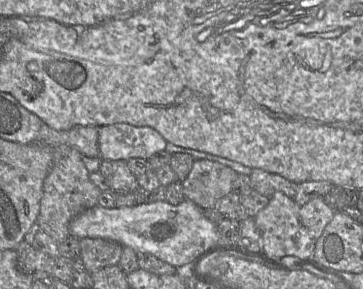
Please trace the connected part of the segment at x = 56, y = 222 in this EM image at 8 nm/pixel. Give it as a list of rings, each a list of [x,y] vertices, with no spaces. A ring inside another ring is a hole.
[[[43,123],[34,142],[52,148],[52,164],[44,180],[37,223],[57,243],[61,243],[72,236],[69,227],[73,219],[97,206],[101,190],[90,180],[83,155],[68,144],[67,132],[55,130]]]

